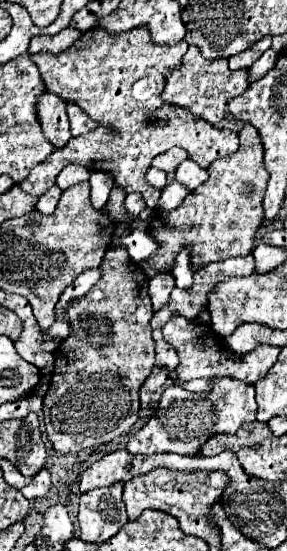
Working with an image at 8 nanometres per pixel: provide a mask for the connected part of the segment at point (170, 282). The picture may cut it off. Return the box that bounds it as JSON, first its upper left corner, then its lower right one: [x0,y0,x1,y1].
[149,274,175,310]

